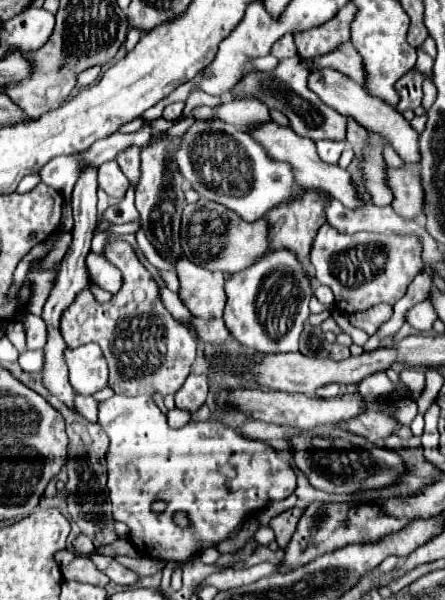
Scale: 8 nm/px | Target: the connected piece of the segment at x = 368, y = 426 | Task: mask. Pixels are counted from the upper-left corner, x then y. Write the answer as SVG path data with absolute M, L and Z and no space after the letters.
M368 409L368 413L360 413L360 417L352 417L352 421L342 421L336 427L356 433L356 435L364 437L366 441L380 443L384 437L388 437L400 425L394 419L390 419L388 415Z

